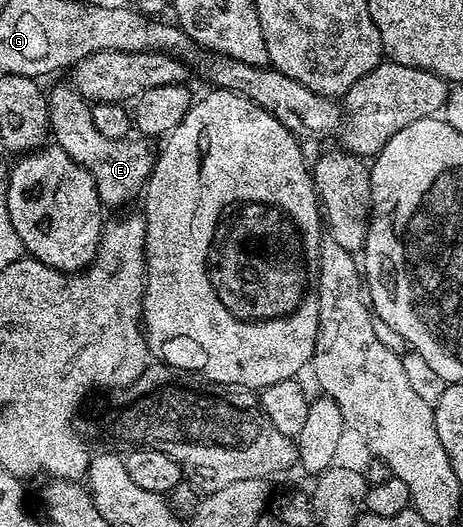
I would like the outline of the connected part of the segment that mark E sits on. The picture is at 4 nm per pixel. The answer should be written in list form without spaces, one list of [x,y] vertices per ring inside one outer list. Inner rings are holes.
[[[71,84],[56,86],[53,90],[49,89],[47,95],[48,124],[55,145],[59,146],[62,152],[66,152],[66,156],[73,158],[82,168],[86,168],[86,172],[90,172],[100,201],[104,203],[105,207],[124,206],[127,202],[134,201],[135,198],[137,201],[141,197],[144,187],[148,185],[149,176],[152,175],[154,150],[147,146],[146,143],[148,142],[144,140],[138,140],[142,142],[132,142],[133,140],[128,138],[110,140],[110,136],[102,136],[102,132],[98,132],[98,128],[94,128],[92,106],[78,93],[76,87]]]

